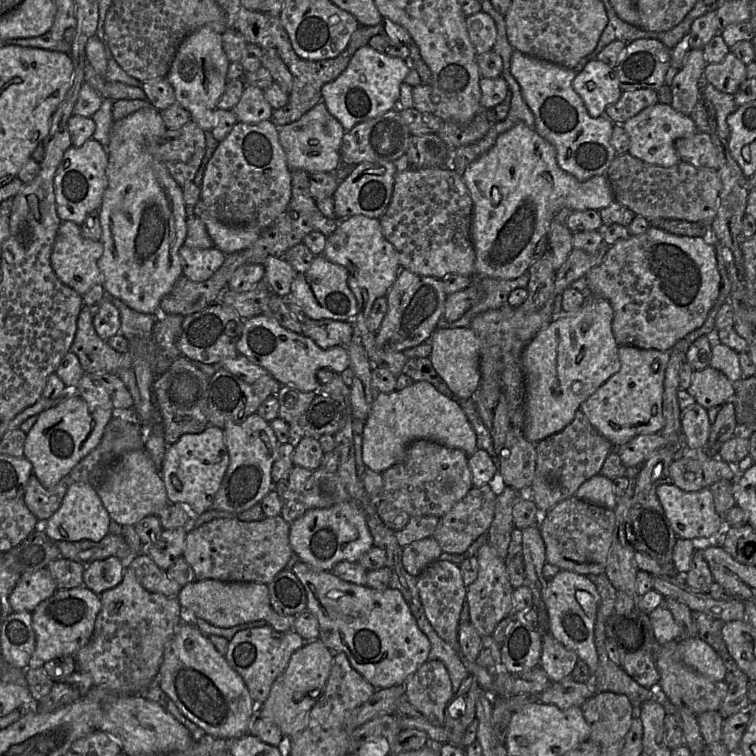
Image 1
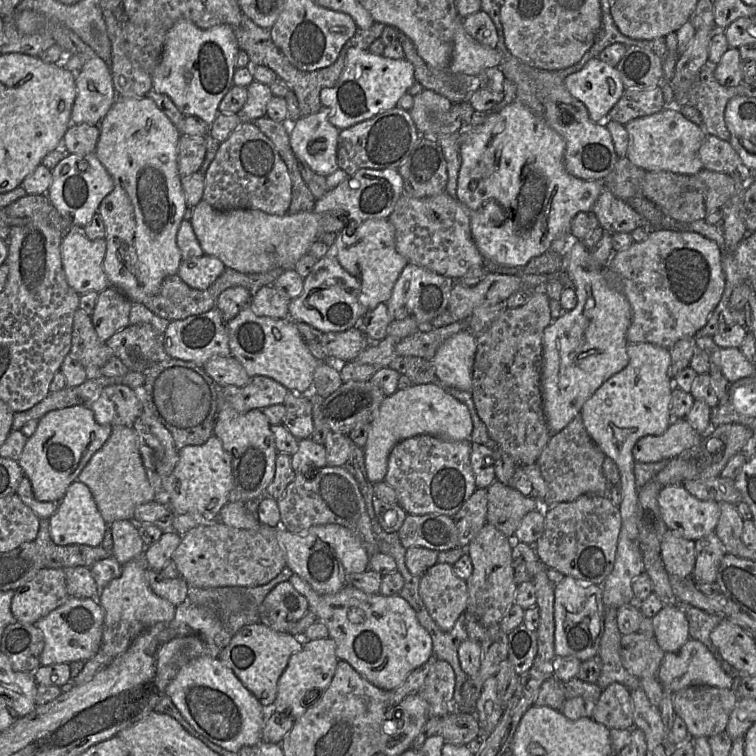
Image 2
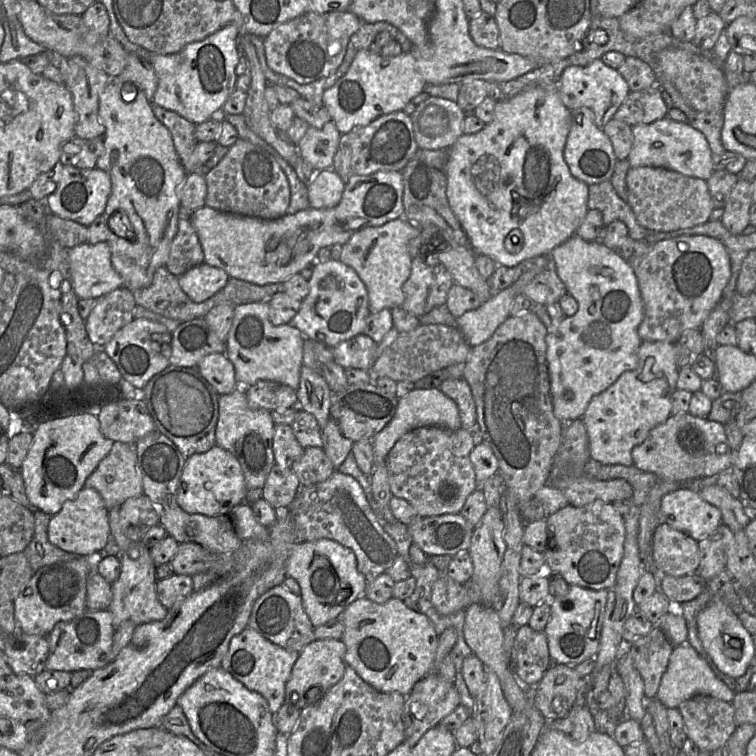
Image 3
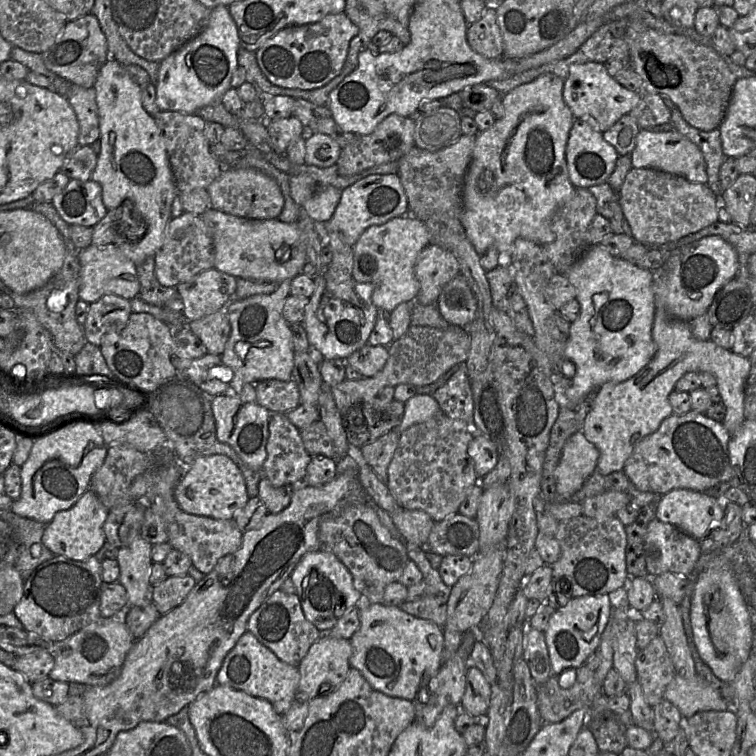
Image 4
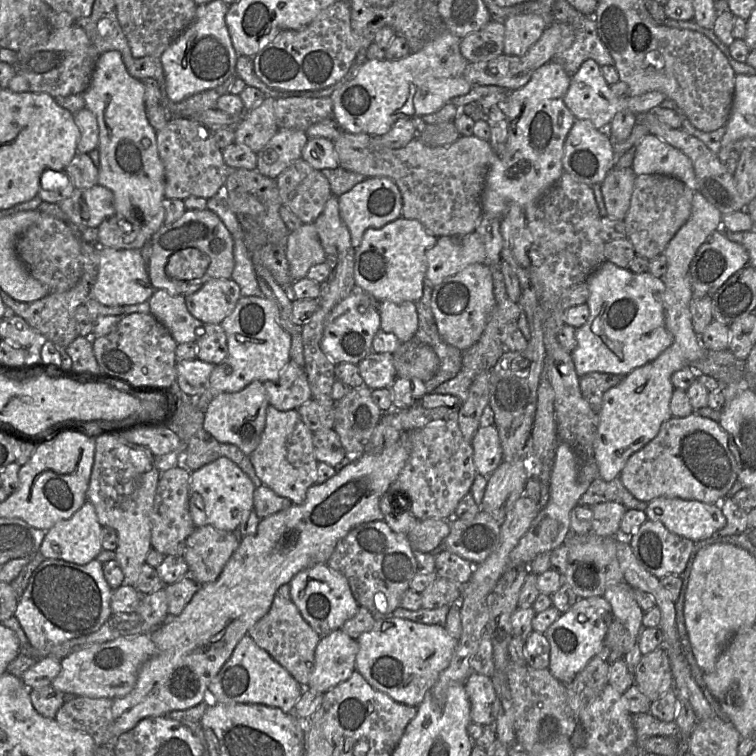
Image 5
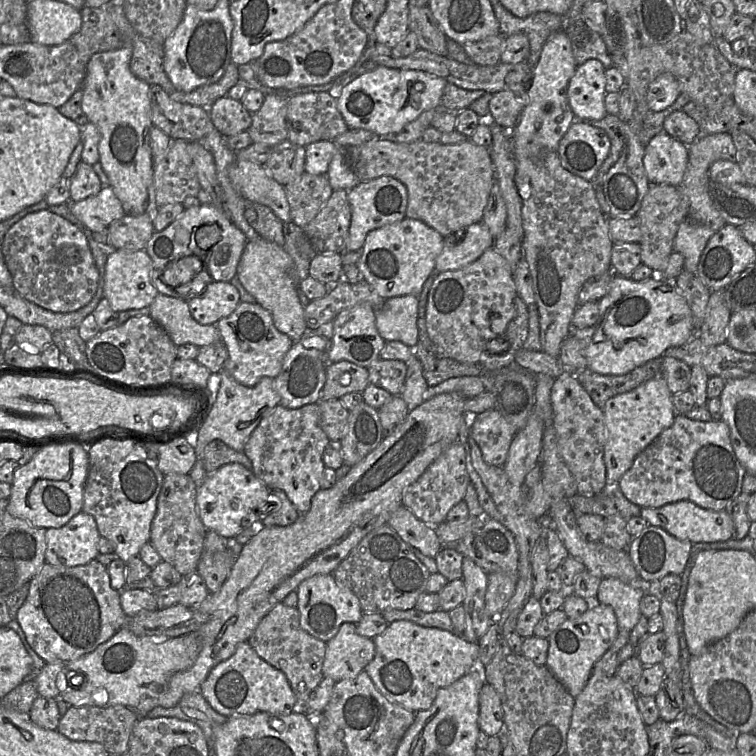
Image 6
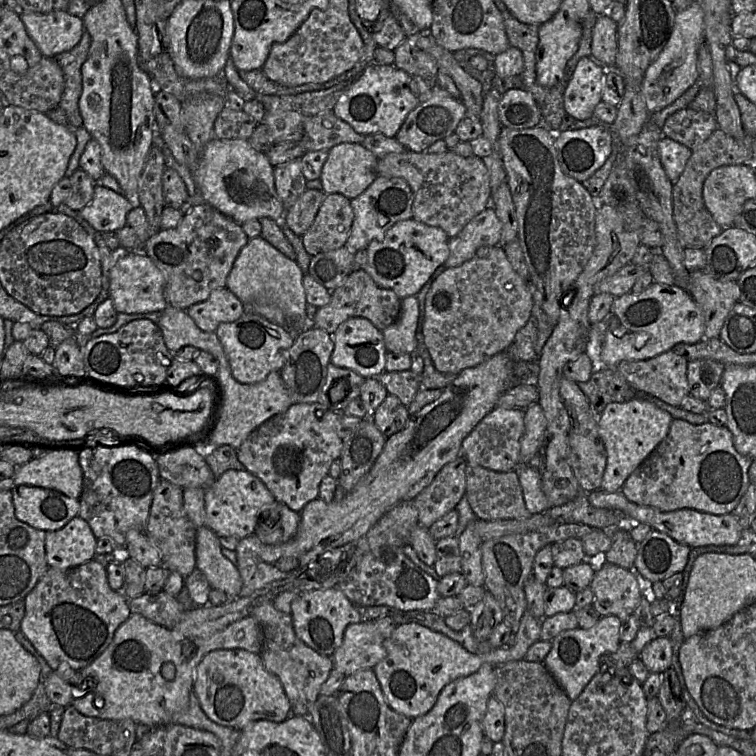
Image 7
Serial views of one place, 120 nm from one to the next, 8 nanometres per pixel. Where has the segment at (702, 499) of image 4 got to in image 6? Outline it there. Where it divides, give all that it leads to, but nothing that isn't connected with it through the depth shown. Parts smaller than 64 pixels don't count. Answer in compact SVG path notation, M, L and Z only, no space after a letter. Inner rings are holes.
M687 500L669 503L658 508L643 507L639 516L645 519L649 525L660 527L673 537L690 541L692 544L726 541L733 538L734 524L725 510L704 509Z

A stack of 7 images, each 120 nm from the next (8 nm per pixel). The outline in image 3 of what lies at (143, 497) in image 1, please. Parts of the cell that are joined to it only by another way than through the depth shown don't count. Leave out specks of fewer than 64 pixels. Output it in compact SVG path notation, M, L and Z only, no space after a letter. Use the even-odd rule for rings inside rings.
M114 442L109 454L87 478L84 487L95 489L108 510L120 507L129 498L143 495L135 444Z

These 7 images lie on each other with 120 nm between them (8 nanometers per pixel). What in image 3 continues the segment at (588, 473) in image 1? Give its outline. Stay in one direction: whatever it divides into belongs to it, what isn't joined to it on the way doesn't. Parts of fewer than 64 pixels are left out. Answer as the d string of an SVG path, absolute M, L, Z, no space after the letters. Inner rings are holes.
M582 419L562 423L561 444L552 464L549 485L560 490L569 504L575 507L582 507L594 501L612 504L617 500L631 500L633 488L624 479L600 481L585 475L584 467L591 459L586 427Z

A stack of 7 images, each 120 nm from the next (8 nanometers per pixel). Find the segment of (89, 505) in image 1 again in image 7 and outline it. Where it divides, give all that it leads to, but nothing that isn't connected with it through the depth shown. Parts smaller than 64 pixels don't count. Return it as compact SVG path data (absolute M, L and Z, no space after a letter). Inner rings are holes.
M76 515L62 528L45 531L48 567L65 569L93 559L96 538L88 523Z

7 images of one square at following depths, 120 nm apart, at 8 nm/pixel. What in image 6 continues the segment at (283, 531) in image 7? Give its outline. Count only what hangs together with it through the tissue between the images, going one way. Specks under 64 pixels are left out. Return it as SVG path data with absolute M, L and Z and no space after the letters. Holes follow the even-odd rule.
M270 489L270 494L258 513L258 527L288 526L294 523L299 515L283 491Z

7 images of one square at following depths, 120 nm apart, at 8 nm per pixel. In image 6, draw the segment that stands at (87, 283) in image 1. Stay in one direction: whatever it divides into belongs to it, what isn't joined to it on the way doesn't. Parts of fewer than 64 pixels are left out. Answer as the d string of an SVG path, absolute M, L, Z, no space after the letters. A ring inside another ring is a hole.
M110 250L105 265L103 297L114 312L149 307L159 293L151 281L152 261L146 250Z

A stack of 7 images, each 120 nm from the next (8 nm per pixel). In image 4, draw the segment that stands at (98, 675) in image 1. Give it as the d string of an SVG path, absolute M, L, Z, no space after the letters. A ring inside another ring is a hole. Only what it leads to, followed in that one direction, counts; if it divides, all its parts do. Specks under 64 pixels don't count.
M138 535L128 546L118 550L117 562L120 568L118 582L125 588L128 607L144 606L152 602L150 570L152 544Z

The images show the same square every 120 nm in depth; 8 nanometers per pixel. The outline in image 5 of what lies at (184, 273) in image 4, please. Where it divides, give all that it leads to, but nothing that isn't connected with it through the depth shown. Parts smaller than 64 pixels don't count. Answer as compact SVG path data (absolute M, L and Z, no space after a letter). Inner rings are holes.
M209 209L186 210L184 214L170 225L163 225L151 238L152 252L148 263L148 275L155 290L165 290L171 295L187 296L198 291L212 279L230 279L235 267L234 239L217 214ZM196 248L209 258L209 266L203 276L193 280L178 281L170 279L165 267L175 252Z

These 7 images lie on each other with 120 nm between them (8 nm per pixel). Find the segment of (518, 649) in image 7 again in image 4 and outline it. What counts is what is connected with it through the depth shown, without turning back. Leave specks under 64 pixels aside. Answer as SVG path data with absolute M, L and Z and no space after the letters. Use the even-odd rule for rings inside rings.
M364 601L358 606L360 626L350 642L351 667L358 669L377 691L390 697L414 701L425 679L443 665L443 629L435 622L413 616L399 606Z

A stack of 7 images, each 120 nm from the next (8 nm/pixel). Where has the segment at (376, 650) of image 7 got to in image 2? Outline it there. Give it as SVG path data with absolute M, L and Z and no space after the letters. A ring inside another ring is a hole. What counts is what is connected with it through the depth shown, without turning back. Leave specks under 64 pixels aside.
M333 638L305 640L302 649L290 657L279 678L277 697L273 703L275 711L289 714L294 719L301 717L322 697L334 677L339 660Z

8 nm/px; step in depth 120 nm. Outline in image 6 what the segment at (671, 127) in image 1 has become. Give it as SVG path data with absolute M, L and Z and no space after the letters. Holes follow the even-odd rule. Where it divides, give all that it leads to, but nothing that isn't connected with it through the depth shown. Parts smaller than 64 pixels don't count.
M664 131L654 136L644 150L644 167L650 184L679 187L688 163L689 146Z

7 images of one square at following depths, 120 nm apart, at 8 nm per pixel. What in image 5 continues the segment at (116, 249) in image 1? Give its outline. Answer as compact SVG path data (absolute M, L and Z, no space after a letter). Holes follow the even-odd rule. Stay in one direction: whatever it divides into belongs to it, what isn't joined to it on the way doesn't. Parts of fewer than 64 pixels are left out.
M110 50L98 56L90 84L83 97L86 108L96 116L99 126L98 184L113 193L117 215L127 219L133 226L140 226L147 241L150 241L164 225L165 172L158 153L157 133L146 116L144 83L129 74L120 52Z

